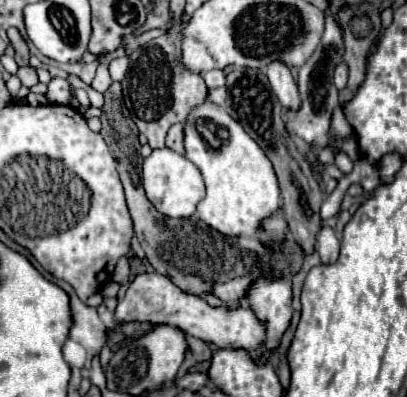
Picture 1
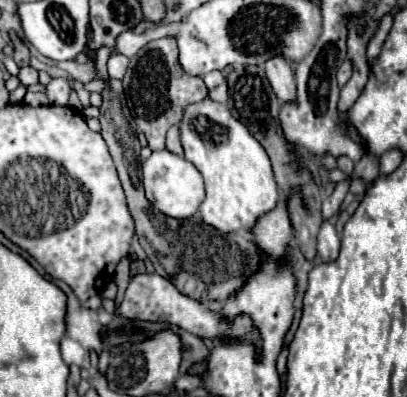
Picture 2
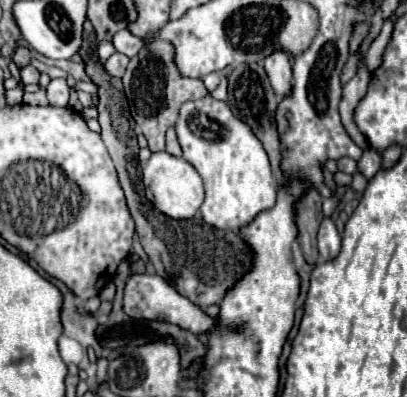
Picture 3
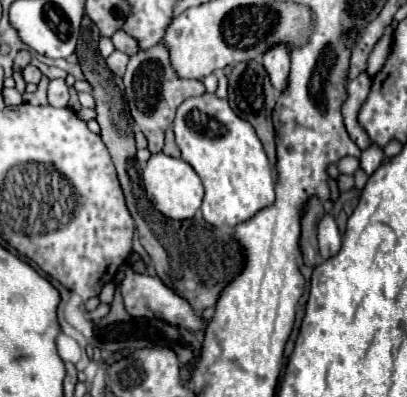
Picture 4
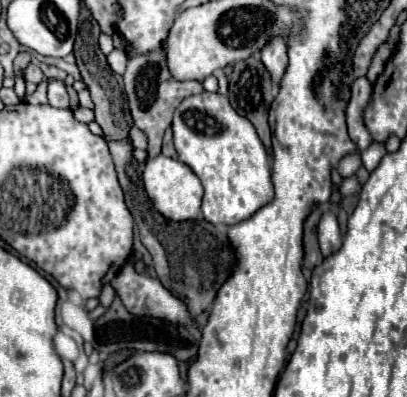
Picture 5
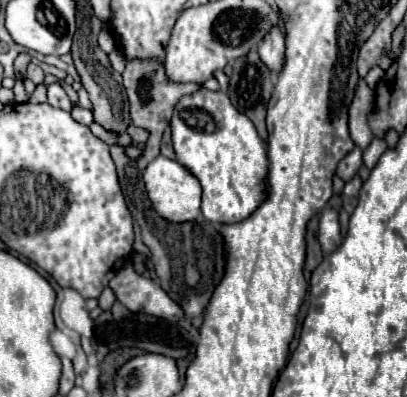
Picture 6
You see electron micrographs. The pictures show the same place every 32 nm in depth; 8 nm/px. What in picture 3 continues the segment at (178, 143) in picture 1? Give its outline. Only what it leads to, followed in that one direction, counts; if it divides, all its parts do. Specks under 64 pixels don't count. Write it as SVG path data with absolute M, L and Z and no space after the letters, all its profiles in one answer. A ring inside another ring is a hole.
M170 128L166 132L166 150L172 154L172 156L182 156L182 148L178 144L178 136L176 136L176 128Z

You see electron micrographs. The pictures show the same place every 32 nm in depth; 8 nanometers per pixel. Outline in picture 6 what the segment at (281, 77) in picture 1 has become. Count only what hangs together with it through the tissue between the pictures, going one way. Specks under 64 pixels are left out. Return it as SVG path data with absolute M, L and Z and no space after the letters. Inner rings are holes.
M272 28L262 44L260 44L260 58L264 60L264 64L268 66L268 70L274 70L274 74L278 76L280 74L280 68L284 68L284 36L282 36L282 30L280 28Z

